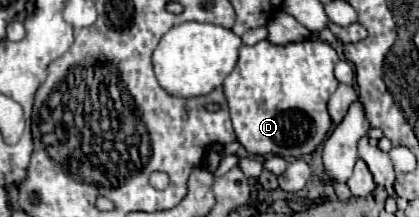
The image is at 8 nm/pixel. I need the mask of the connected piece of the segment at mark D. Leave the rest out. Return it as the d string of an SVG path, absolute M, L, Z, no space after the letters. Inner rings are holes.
M262 40L254 46L242 46L236 68L224 80L224 94L230 106L230 118L238 142L250 154L278 154L278 156L304 156L312 154L332 128L326 102L338 87L334 67L340 60L336 50L322 40L304 40L286 46L270 44Z

